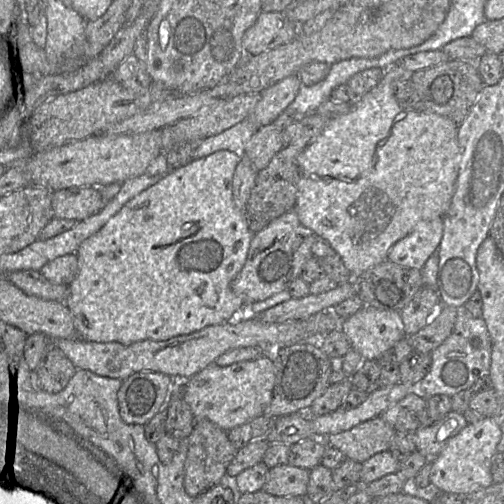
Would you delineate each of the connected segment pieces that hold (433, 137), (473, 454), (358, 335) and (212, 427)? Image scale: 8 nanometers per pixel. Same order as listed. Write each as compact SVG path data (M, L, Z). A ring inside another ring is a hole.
M384 76L379 84L351 103L350 111L327 118L323 131L298 156L300 180L295 211L300 223L326 239L352 276L387 259L388 252L421 221L444 217L456 188L460 149L458 125L399 102Z
M483 417L476 423L468 423L445 448L431 458L431 486L439 493L454 493L465 496L493 484L492 459L497 453L501 438L500 417Z
M364 305L342 320L340 330L364 360L378 358L406 337L401 313Z
M196 420L192 433L187 438L187 457L184 466L184 488L186 493L196 498L212 487L219 485L238 449L228 438L228 431L208 420Z

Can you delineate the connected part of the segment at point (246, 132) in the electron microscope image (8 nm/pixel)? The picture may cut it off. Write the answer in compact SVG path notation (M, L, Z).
M245 119L223 132L203 139L191 160L197 160L219 150L240 152L259 127L250 119Z

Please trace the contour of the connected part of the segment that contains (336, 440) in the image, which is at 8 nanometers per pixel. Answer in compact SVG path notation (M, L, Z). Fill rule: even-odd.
M381 417L365 421L350 430L327 436L326 445L340 450L346 459L364 463L372 456L387 451L390 447L395 430Z

